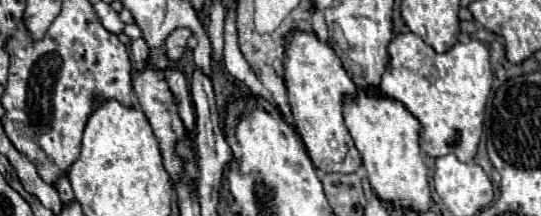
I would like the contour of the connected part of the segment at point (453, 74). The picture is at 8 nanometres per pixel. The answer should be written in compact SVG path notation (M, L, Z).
M397 34L389 44L389 64L379 90L401 102L421 124L421 150L433 158L455 154L461 162L473 162L483 132L485 102L491 90L489 50L479 40L455 44L449 52L437 54L417 34Z

